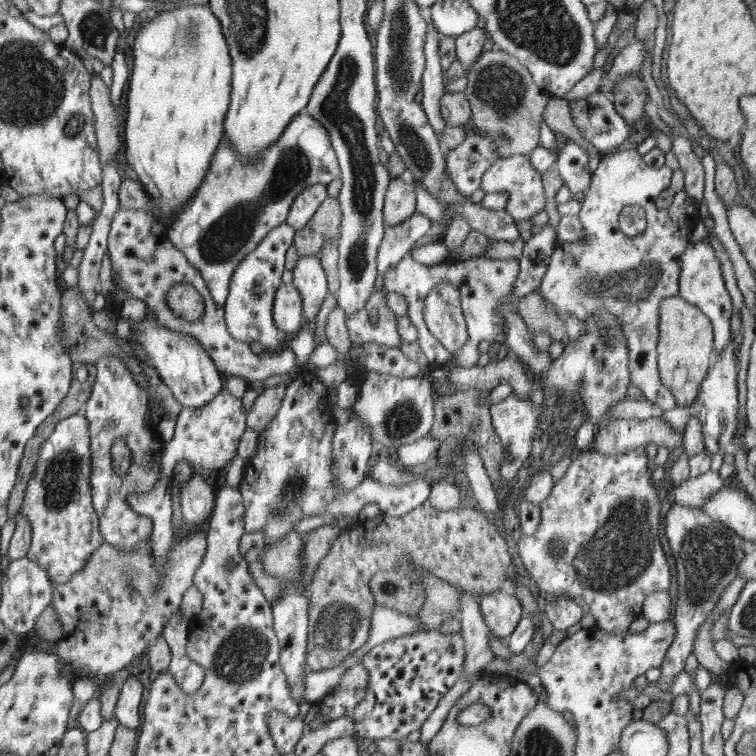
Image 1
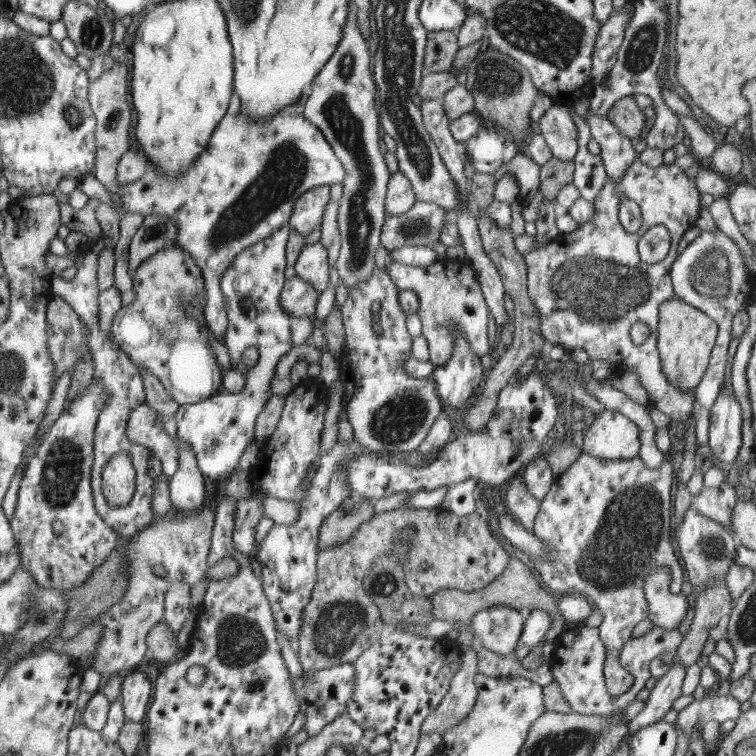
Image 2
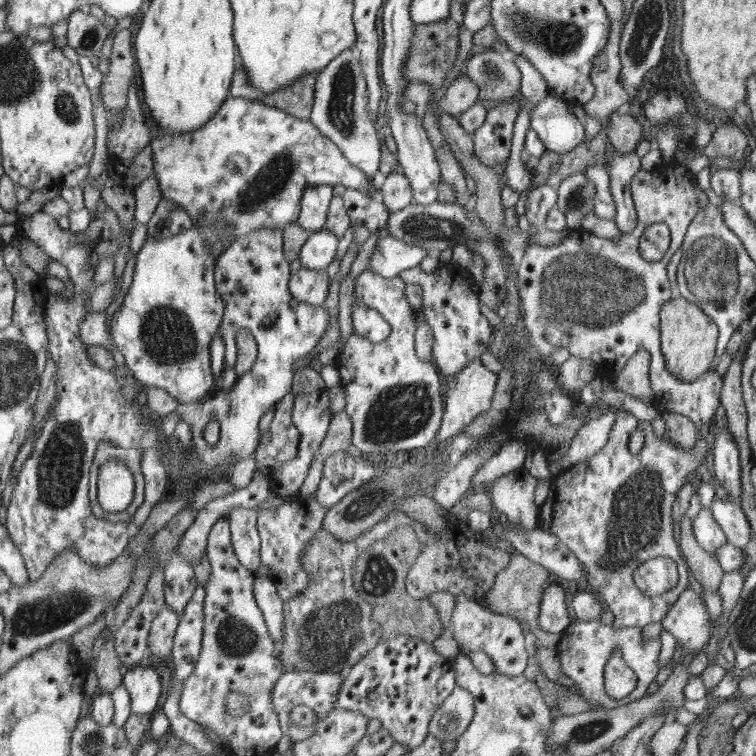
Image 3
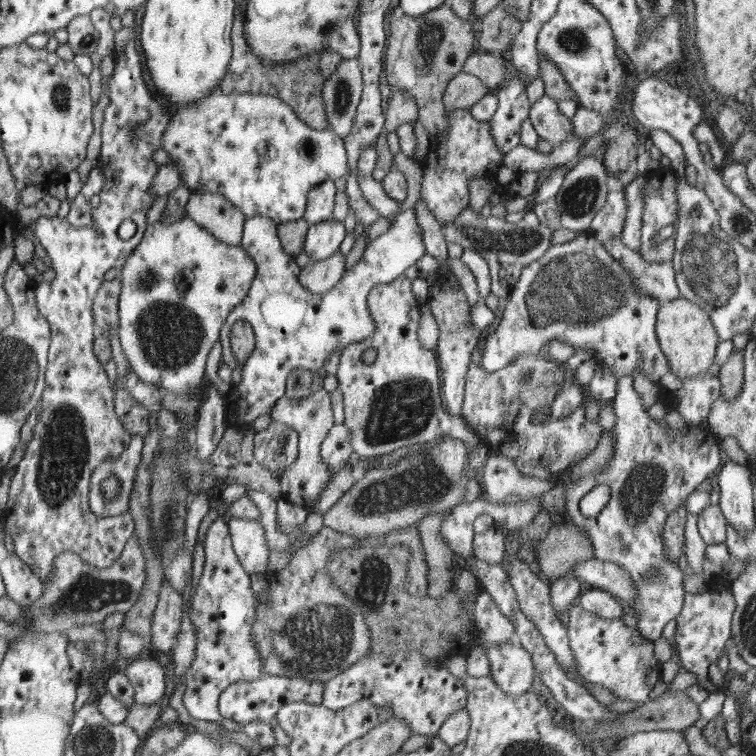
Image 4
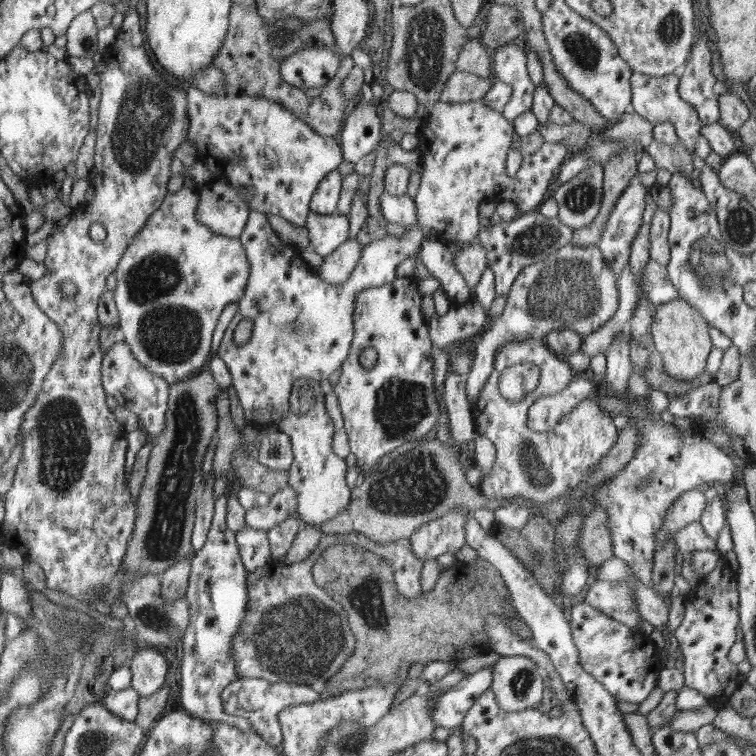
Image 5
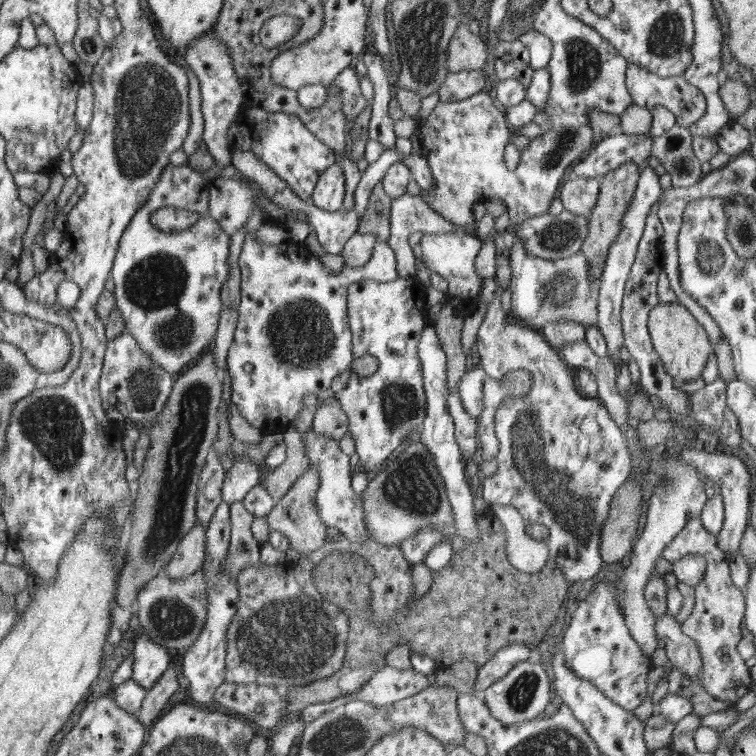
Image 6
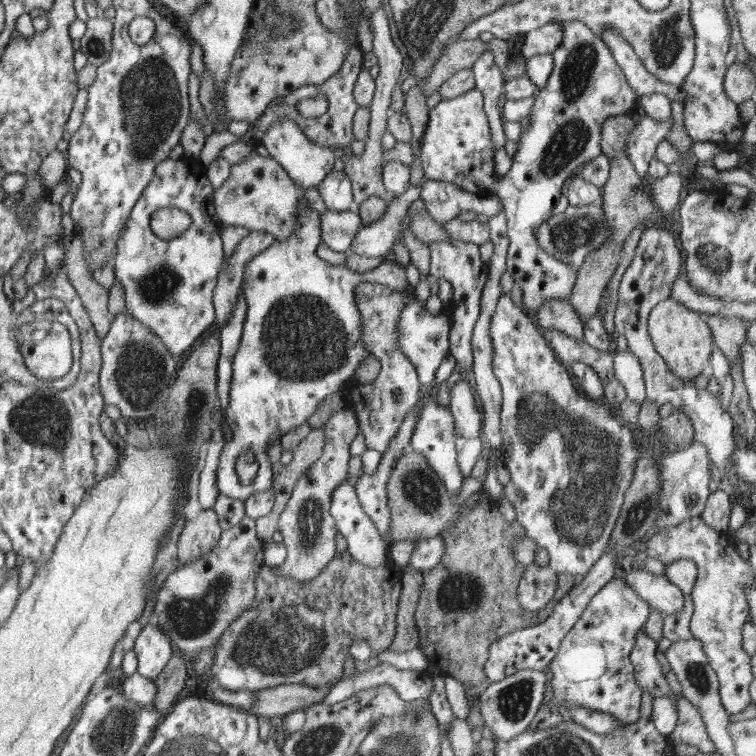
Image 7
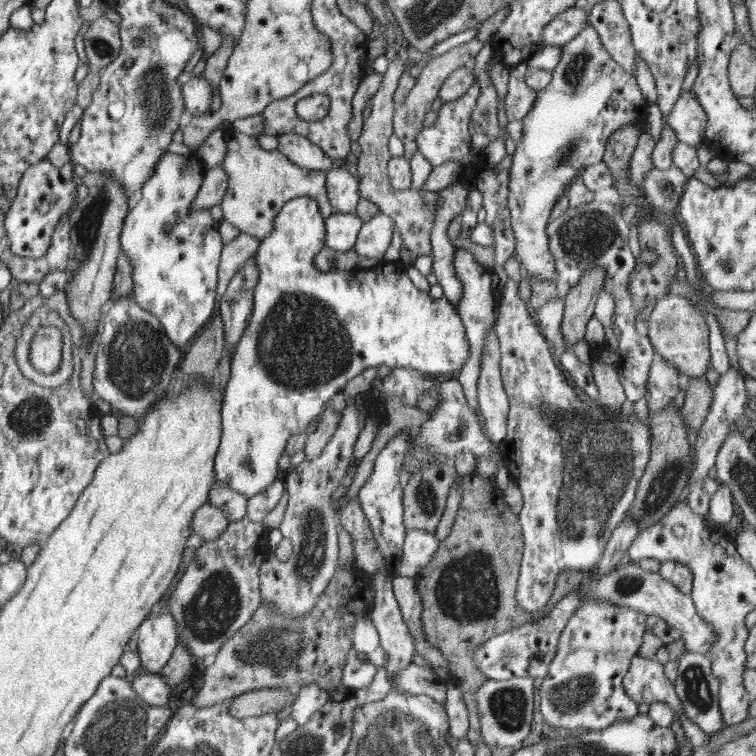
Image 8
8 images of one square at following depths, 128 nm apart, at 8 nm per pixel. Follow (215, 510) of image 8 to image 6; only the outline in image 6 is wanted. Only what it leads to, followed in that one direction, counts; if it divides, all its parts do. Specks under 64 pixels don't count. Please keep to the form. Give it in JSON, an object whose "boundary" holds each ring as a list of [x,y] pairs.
{"boundary":[[[196,520],[167,564],[169,579],[187,579],[193,572],[203,568],[206,558],[206,531],[207,528]]]}

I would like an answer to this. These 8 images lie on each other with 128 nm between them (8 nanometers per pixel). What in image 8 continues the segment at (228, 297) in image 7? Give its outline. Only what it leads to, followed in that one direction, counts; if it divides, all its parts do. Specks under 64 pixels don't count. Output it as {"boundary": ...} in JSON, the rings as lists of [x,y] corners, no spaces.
{"boundary":[[[240,232],[230,244],[223,250],[223,256],[219,263],[219,296],[226,292],[228,283],[234,278],[234,274],[256,256],[262,240],[257,237]]]}

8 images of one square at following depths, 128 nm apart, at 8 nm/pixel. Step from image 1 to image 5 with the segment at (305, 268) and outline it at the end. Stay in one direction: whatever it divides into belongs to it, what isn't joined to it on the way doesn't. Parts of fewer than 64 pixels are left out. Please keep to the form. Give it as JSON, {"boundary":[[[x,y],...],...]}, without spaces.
{"boundary":[[[311,212],[305,226],[309,232],[310,247],[324,258],[348,240],[349,218],[337,212],[330,215]]]}

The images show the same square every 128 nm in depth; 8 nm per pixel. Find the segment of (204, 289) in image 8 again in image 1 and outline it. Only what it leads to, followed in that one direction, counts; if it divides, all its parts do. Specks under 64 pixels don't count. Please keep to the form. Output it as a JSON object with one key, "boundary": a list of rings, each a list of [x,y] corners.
{"boundary":[[[146,312],[136,326],[132,321],[119,318],[116,333],[128,342],[137,343],[146,352],[151,365],[157,370],[164,384],[173,392],[174,398],[184,407],[200,408],[207,406],[218,394],[224,392],[222,383],[224,376],[216,368],[215,361],[194,337],[178,334],[159,325],[156,315]]]}

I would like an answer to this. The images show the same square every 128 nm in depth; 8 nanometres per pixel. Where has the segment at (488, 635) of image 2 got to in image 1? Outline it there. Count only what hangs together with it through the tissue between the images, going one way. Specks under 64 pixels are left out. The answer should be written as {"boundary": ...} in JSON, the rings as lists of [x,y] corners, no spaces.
{"boundary":[[[503,588],[481,596],[481,615],[488,625],[490,635],[506,639],[519,626],[522,614],[520,602],[506,594]]]}

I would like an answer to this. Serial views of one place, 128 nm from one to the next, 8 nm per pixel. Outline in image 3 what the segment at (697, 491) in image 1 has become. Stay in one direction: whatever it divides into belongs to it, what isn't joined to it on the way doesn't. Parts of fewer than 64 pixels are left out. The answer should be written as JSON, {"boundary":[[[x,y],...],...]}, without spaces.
{"boundary":[[[714,498],[708,510],[721,526],[732,546],[743,549],[750,542],[753,535],[752,529],[738,503],[730,502],[727,498],[722,500]]]}

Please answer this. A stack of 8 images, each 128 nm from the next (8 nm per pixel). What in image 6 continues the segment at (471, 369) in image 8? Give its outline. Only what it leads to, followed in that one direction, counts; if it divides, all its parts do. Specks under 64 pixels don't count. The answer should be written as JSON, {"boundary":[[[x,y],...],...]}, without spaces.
{"boundary":[[[452,233],[424,235],[418,245],[424,266],[448,282],[448,291],[445,292],[447,303],[452,305],[463,318],[474,310],[482,295],[483,282],[474,270],[475,258],[480,252],[481,245],[482,240],[478,237]]]}

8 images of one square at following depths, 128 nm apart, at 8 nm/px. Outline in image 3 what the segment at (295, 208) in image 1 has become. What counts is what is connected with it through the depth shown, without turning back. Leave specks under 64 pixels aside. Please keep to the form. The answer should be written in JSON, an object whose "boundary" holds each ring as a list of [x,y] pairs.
{"boundary":[[[330,185],[310,187],[304,192],[302,211],[295,224],[307,232],[318,232],[324,228],[333,190]]]}

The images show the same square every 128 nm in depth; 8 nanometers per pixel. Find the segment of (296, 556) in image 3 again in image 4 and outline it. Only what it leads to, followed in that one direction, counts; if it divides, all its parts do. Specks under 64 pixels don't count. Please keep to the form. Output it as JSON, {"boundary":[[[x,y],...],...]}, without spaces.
{"boundary":[[[248,490],[248,496],[261,512],[258,522],[265,528],[265,539],[269,550],[270,548],[278,550],[278,552],[288,550],[294,540],[301,537],[303,524],[295,532],[281,532],[279,524],[277,524],[277,502],[270,500],[270,496],[264,492]]]}

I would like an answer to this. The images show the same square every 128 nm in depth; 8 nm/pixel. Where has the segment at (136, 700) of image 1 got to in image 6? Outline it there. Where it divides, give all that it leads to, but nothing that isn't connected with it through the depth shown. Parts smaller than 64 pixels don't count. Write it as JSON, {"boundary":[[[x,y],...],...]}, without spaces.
{"boundary":[[[143,634],[135,642],[132,655],[134,657],[134,672],[132,672],[131,678],[136,684],[142,685],[149,691],[166,674],[170,656],[163,645],[150,639],[150,636],[147,639],[146,634]]]}

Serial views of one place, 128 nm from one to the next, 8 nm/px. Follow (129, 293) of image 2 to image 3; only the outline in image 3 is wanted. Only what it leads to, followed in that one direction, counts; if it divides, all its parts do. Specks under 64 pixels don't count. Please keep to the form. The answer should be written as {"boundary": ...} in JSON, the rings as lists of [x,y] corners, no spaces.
{"boundary":[[[156,175],[147,176],[135,192],[135,212],[133,224],[136,226],[145,225],[152,219],[158,204],[162,201],[159,182]]]}

